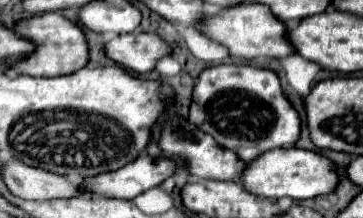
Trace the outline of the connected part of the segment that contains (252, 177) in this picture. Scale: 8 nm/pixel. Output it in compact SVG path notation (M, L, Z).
M289 146L289 148L273 148L257 156L253 162L247 162L243 174L239 176L239 182L247 192L255 196L271 200L279 200L285 196L293 200L307 200L331 192L337 184L337 174L333 170L333 162L329 162L325 156L319 156L311 150Z

